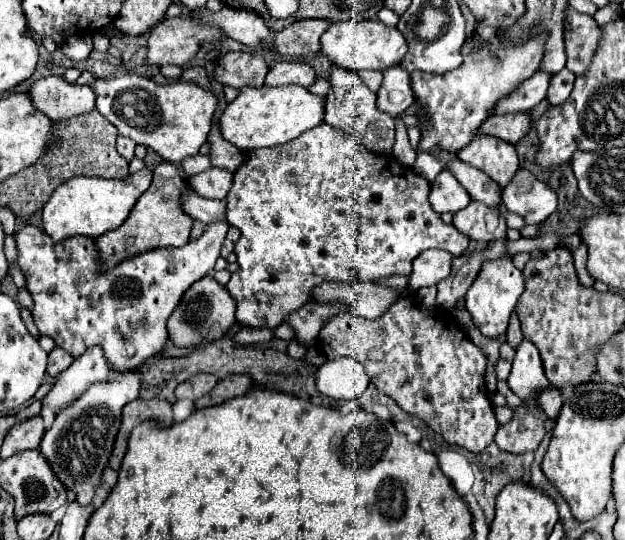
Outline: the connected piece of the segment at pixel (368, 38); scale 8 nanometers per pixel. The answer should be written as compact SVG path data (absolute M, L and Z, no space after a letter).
M339 21L329 23L327 31L321 35L321 57L329 59L337 67L347 67L353 71L377 69L383 71L391 65L401 63L407 53L407 41L397 27L387 27L381 21Z

